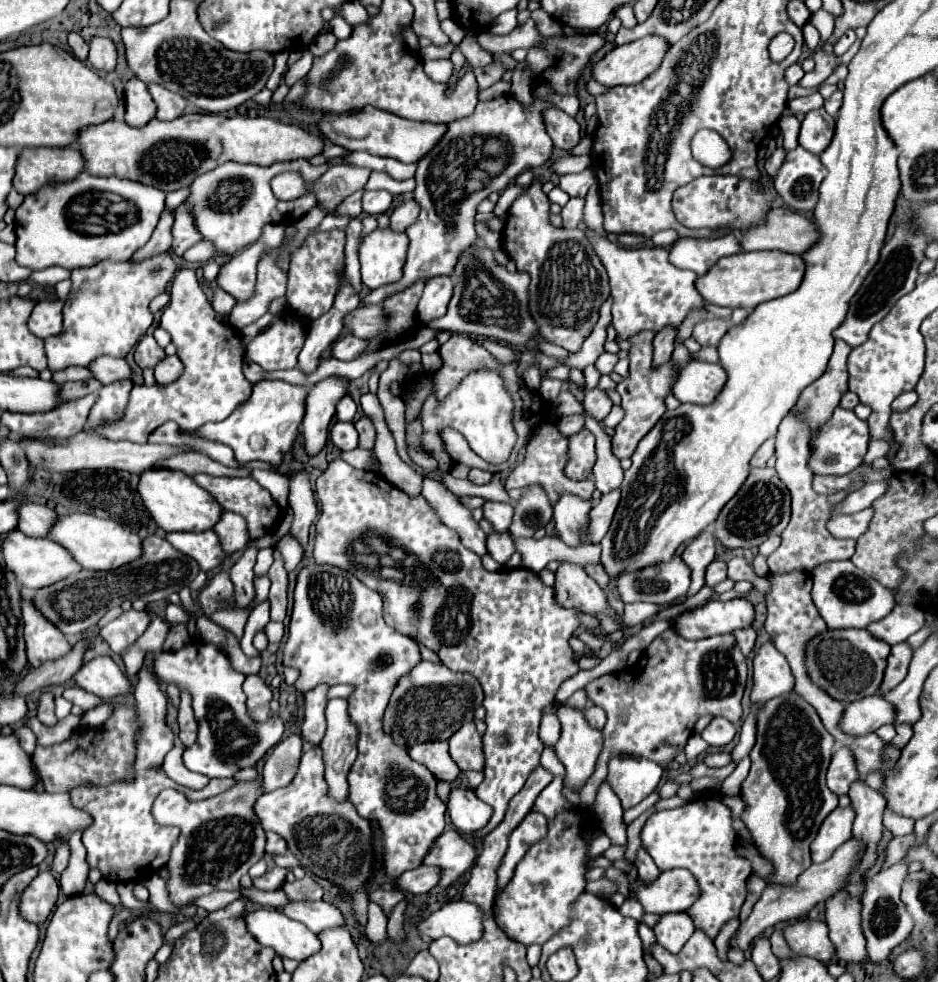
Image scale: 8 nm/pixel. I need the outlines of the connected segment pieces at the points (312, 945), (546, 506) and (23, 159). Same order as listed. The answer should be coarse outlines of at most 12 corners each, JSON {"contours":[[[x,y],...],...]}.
{"contours":[[[272,908],[246,914],[246,928],[276,954],[306,960],[320,940]],[[526,486],[510,534],[530,538],[552,520],[540,486]],[[24,148],[14,188],[32,194],[86,170],[78,148]]]}

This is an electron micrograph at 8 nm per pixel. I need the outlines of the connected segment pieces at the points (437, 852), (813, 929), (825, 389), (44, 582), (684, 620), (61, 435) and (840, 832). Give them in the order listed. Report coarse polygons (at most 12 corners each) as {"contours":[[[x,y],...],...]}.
{"contours":[[[460,832],[436,838],[424,864],[442,868],[450,886],[474,866],[478,852]],[[790,922],[784,938],[794,954],[826,964],[836,958],[826,922]],[[836,340],[824,376],[800,394],[812,428],[832,416],[848,390],[846,360],[852,348]],[[6,536],[6,566],[28,590],[80,572],[64,546]],[[746,598],[708,602],[674,628],[700,640],[752,626]],[[96,394],[50,412],[2,412],[20,436],[66,440],[84,430]],[[852,806],[826,816],[810,844],[813,863],[825,862],[852,838]]]}

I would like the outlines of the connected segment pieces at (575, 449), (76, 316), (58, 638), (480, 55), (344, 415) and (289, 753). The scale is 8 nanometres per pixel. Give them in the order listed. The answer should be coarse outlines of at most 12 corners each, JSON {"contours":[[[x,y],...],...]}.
{"contours":[[[582,430],[570,436],[572,480],[592,478],[596,462],[594,434]],[[170,252],[70,272],[48,368],[124,358],[150,328]],[[22,590],[28,662],[38,668],[72,650]],[[474,38],[460,44],[470,68],[488,66],[492,54],[482,50]],[[347,394],[338,402],[335,417],[339,421],[352,421],[355,402]],[[300,736],[274,746],[262,770],[266,792],[294,780],[302,756]]]}

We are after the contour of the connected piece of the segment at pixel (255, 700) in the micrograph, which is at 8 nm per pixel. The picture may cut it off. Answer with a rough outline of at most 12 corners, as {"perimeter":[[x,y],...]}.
{"perimeter":[[258,676],[244,682],[246,708],[252,720],[270,716],[270,686]]}

